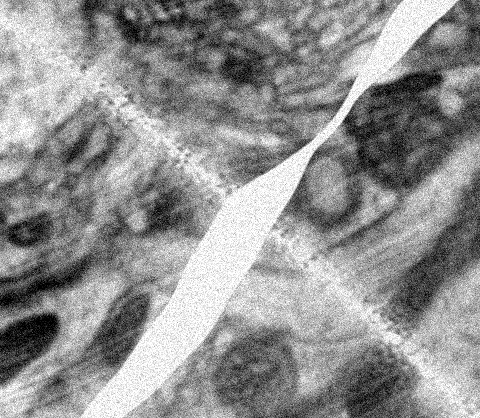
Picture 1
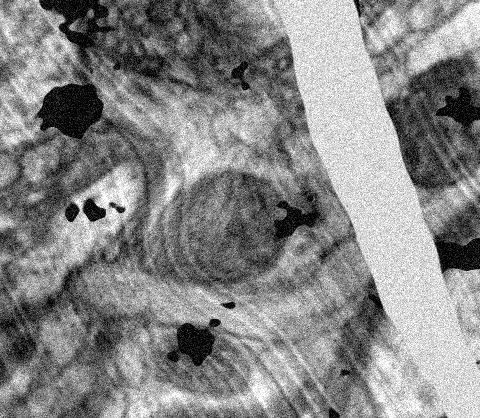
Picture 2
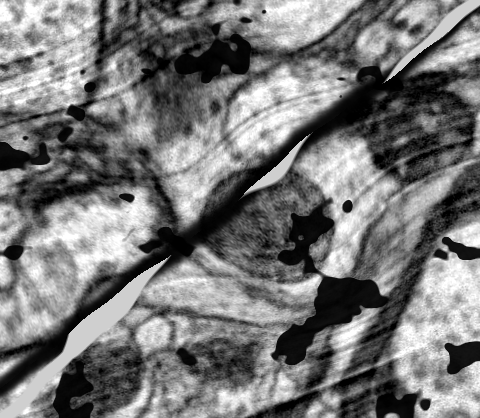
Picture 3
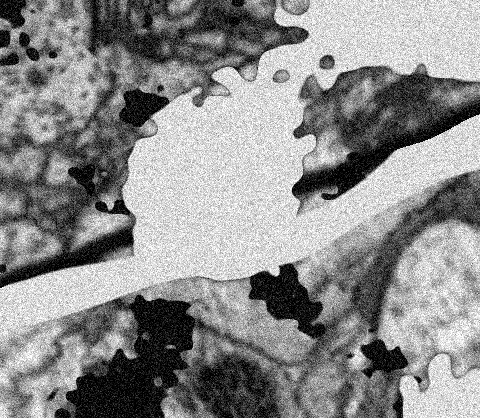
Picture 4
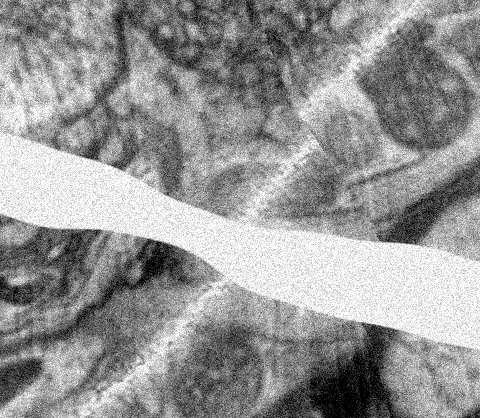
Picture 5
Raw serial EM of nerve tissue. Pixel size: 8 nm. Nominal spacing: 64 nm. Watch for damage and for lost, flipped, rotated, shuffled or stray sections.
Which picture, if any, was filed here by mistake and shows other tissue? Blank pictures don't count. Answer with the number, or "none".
none

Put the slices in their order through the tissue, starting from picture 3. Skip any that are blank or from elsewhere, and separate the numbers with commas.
3, 4, 2, 5, 1

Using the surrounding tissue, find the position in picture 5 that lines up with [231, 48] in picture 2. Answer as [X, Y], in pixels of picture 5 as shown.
[269, 1]

